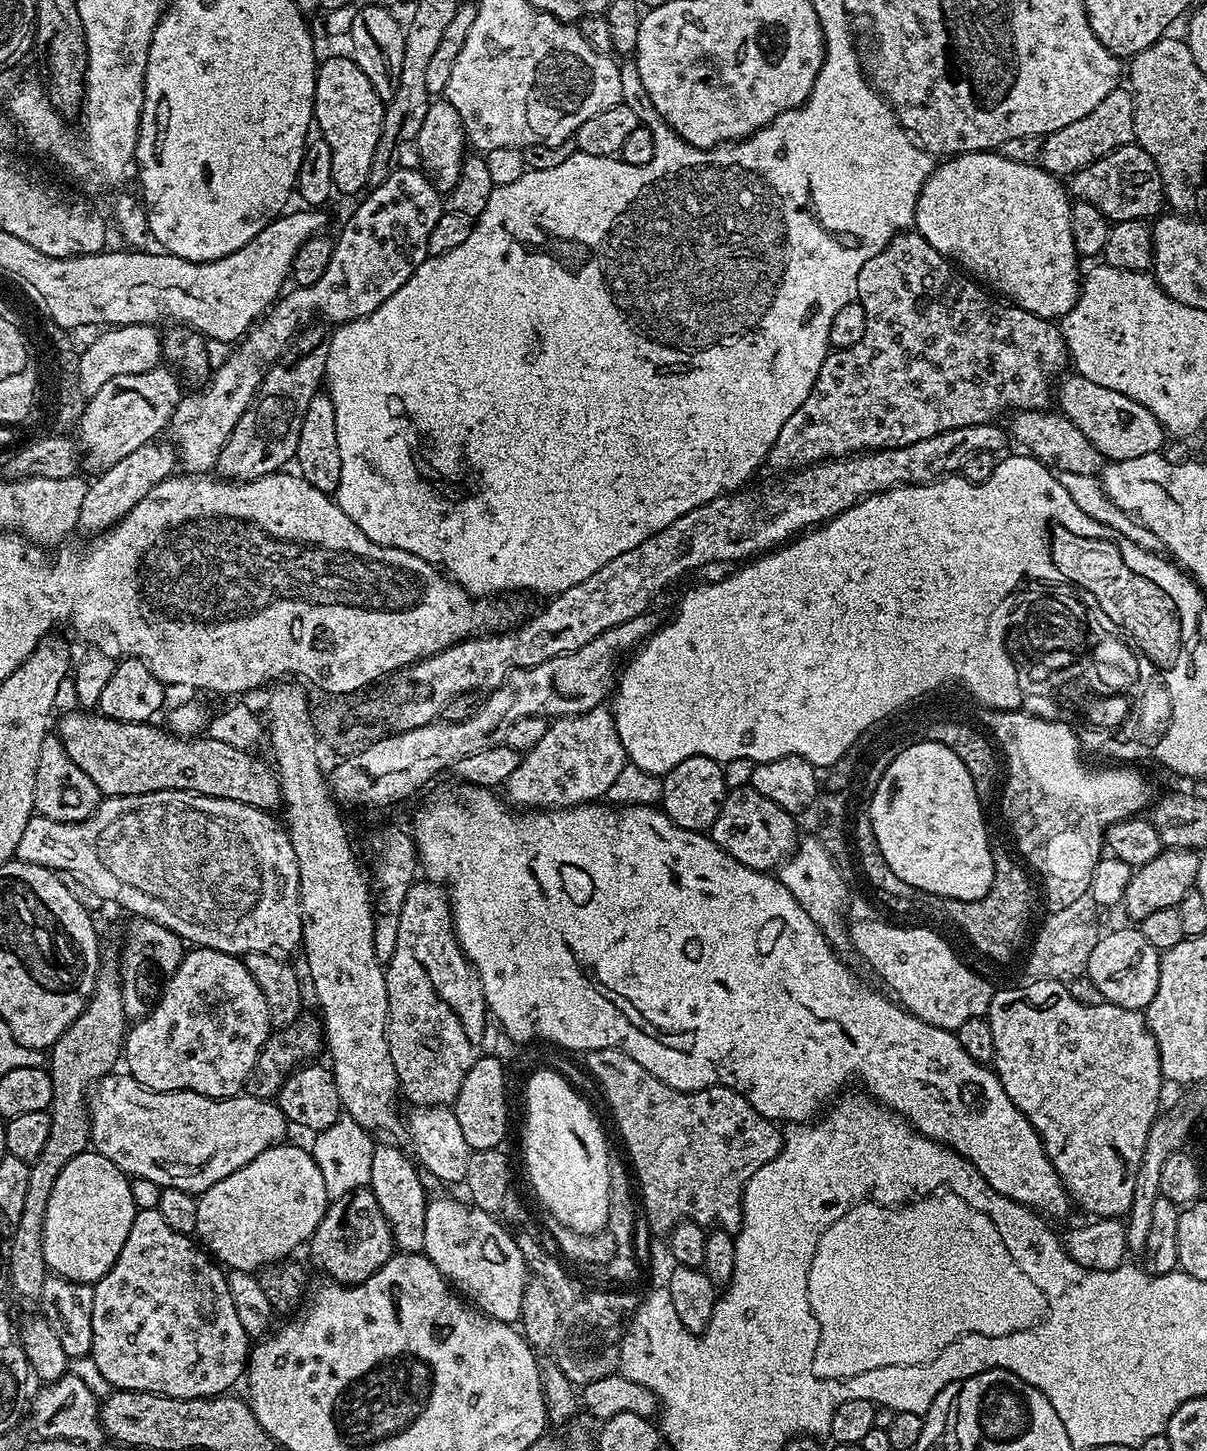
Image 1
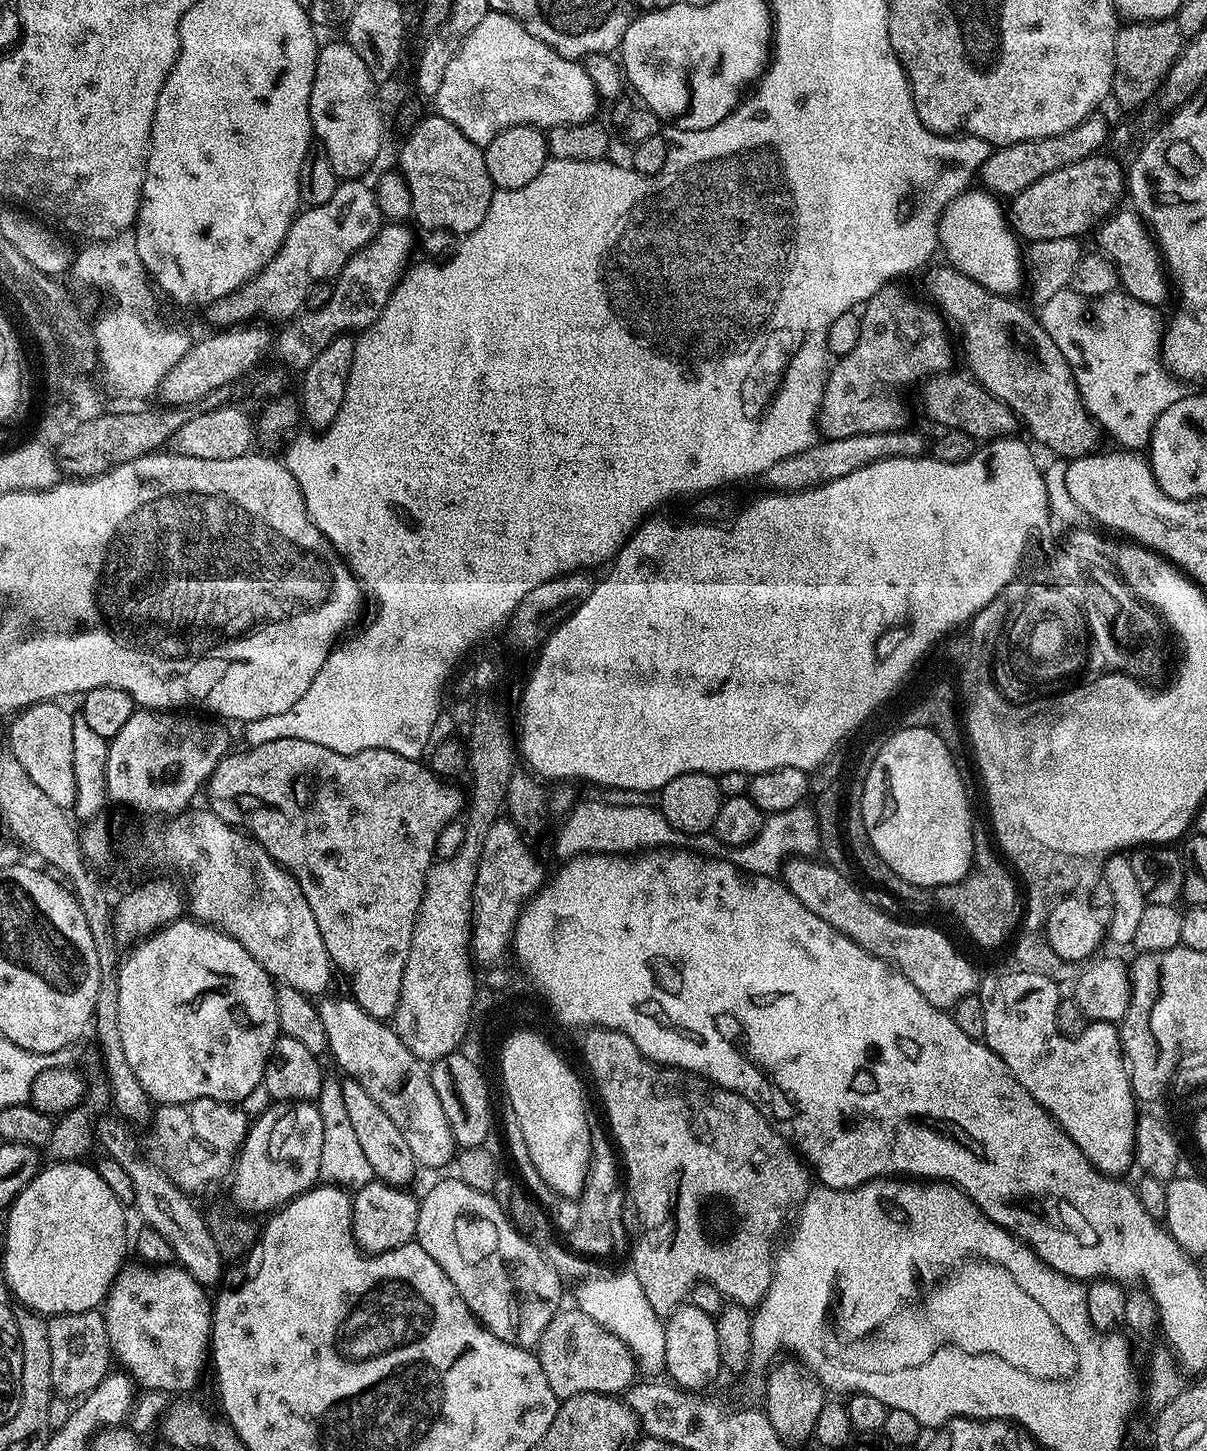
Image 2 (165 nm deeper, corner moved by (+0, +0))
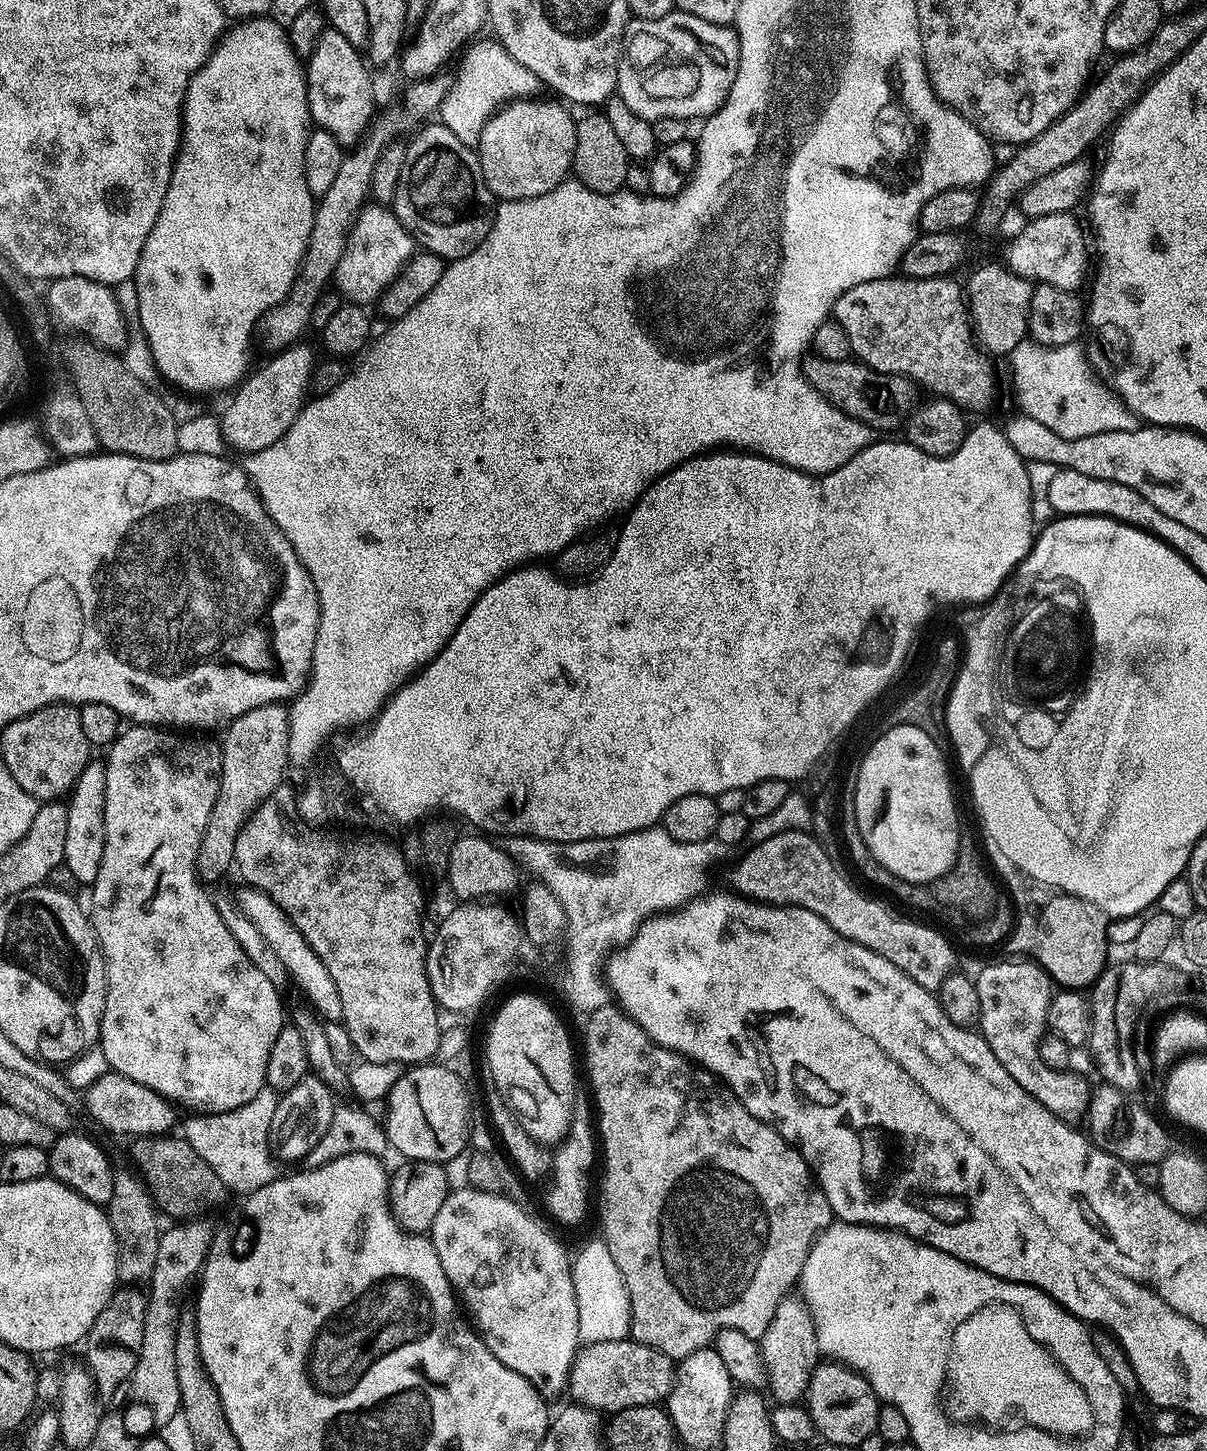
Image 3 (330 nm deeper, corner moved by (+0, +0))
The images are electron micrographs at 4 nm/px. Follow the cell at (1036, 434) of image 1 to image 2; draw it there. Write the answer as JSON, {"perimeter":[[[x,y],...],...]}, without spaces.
{"perimeter":[[[956,370],[929,376],[919,385],[920,408],[941,429],[957,428],[970,434],[978,442],[1003,440],[1017,435],[1018,421],[1008,406],[994,398],[981,384],[967,375],[959,376]]]}

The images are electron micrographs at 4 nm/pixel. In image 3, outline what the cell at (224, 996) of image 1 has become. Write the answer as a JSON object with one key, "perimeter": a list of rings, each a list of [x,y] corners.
{"perimeter":[[[128,726],[107,749],[108,756],[106,755],[104,760],[106,850],[102,850],[102,866],[98,866],[98,878],[90,886],[92,892],[90,919],[92,928],[96,931],[96,940],[100,944],[100,952],[104,956],[104,973],[108,976],[98,1046],[102,1054],[106,1054],[109,1069],[154,1090],[181,1109],[188,1108],[184,1110],[191,1110],[196,1114],[215,1114],[238,1110],[246,1106],[246,1102],[257,1099],[261,1095],[260,1091],[265,1091],[266,1062],[270,1062],[270,1050],[278,1034],[286,1026],[286,1012],[284,1016],[284,1004],[280,1001],[281,989],[275,988],[262,975],[262,970],[258,970],[258,966],[254,966],[254,962],[246,958],[238,942],[234,942],[234,934],[230,934],[230,930],[226,930],[226,922],[218,918],[215,899],[203,892],[205,889],[196,875],[198,846],[202,842],[206,822],[210,819],[210,810],[214,810],[214,798],[218,798],[222,754],[221,745],[217,741],[215,744],[212,740],[195,740],[192,736],[195,735],[165,730],[160,726]]]}

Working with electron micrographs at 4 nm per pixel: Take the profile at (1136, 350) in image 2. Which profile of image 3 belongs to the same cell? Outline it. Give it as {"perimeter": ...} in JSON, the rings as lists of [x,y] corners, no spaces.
{"perimeter":[[[1025,342],[1010,353],[1012,384],[1023,415],[1042,422],[1062,434],[1062,438],[1090,438],[1090,434],[1106,434],[1114,430],[1137,427],[1138,417],[1124,400],[1094,371],[1085,349],[1079,343],[1057,348]]]}

